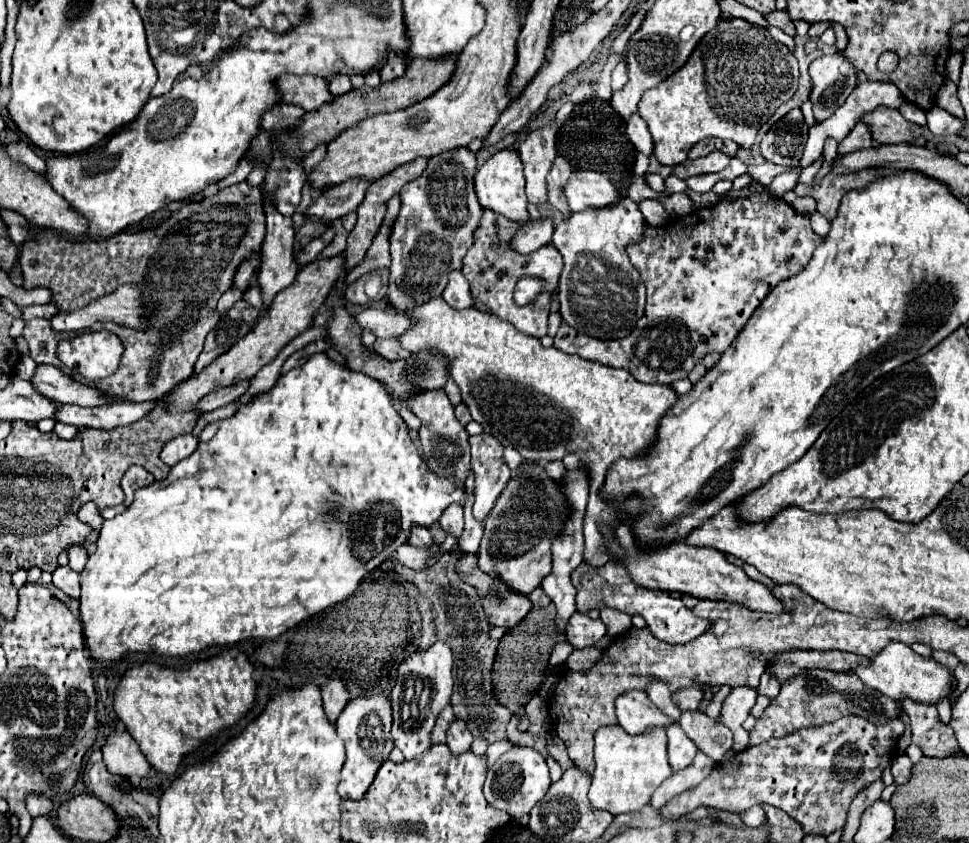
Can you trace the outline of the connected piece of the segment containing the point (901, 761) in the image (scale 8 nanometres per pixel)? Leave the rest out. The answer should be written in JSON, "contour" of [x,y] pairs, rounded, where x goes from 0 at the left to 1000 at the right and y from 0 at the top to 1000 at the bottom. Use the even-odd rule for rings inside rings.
{"contour":[[[930,894],[928,899],[924,899],[922,902],[922,909],[920,909],[922,921],[924,921],[924,928],[926,930],[934,930],[938,925],[938,921],[940,921],[940,911],[942,911],[942,904],[938,902],[936,894]]]}

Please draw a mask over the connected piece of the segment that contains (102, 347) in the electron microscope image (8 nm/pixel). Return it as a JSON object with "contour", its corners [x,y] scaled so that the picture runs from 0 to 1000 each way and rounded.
{"contour":[[[110,391],[86,394],[59,408],[59,425],[88,451],[112,448],[123,437],[125,422],[127,408],[123,399]]]}

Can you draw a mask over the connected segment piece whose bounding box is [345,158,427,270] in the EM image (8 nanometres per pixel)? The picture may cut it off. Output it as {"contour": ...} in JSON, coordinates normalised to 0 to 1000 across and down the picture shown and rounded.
{"contour":[[[430,187],[430,190],[426,190],[424,195],[416,195],[416,197],[408,199],[406,204],[401,204],[399,209],[395,209],[395,214],[387,214],[387,218],[381,221],[381,225],[379,225],[379,230],[377,230],[377,237],[375,237],[375,240],[370,242],[370,247],[368,247],[368,266],[366,266],[364,275],[362,275],[360,282],[358,282],[358,297],[356,297],[358,320],[362,320],[366,313],[370,313],[370,311],[375,308],[379,294],[383,292],[383,287],[385,287],[387,278],[391,275],[391,268],[393,268],[393,263],[395,263],[395,259],[397,259],[397,249],[399,249],[401,235],[410,233],[420,216],[432,211],[434,204],[439,202],[439,197],[441,197],[441,187]]]}

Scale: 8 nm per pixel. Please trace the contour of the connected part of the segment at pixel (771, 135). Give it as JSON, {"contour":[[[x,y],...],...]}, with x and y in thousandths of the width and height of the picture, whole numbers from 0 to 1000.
{"contour":[[[818,128],[806,140],[806,149],[798,149],[785,166],[785,183],[789,190],[814,199],[825,199],[835,149],[825,128]]]}

